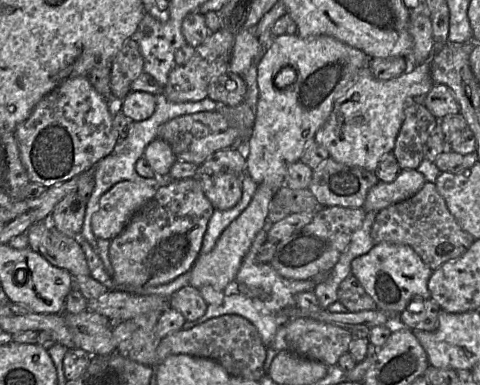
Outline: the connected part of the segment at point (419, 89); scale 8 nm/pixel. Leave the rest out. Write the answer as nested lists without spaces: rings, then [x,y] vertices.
[[[429,62],[410,66],[405,73],[391,80],[376,79],[369,69],[362,69],[345,86],[345,92],[335,101],[330,116],[315,134],[315,143],[323,146],[329,152],[330,158],[339,163],[375,172],[381,159],[394,149],[404,121],[406,106],[422,99],[433,86]]]

